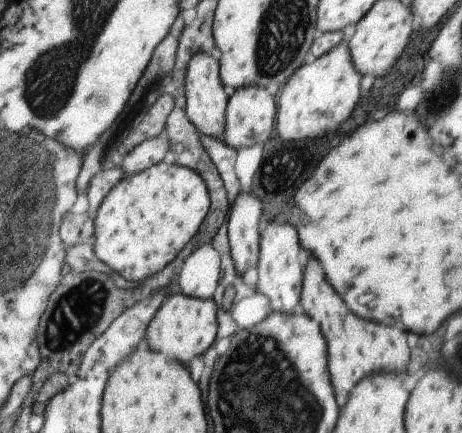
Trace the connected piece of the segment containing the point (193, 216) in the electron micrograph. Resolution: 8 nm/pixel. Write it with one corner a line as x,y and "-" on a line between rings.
162,161
138,174
128,175
106,196
94,218
96,254
107,264
108,270
127,278
130,284
145,282
168,267
188,248
191,240
200,232
210,207
209,185
199,172
190,167

